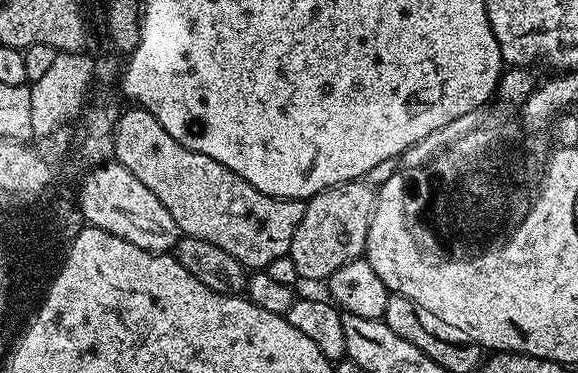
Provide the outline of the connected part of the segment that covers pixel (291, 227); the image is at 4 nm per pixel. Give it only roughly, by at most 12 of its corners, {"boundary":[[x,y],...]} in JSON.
{"boundary":[[118,113],[114,159],[182,235],[247,270],[290,253],[304,201],[261,194]]}

